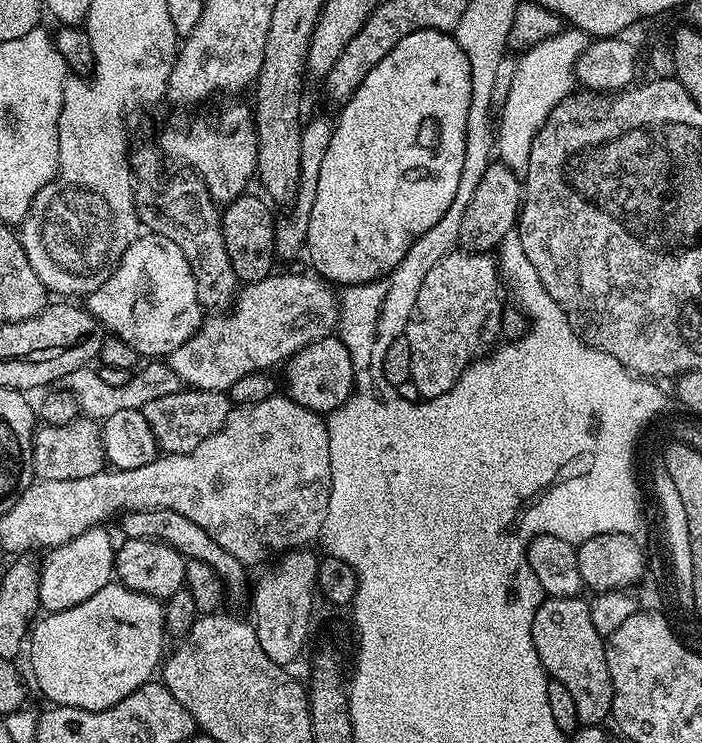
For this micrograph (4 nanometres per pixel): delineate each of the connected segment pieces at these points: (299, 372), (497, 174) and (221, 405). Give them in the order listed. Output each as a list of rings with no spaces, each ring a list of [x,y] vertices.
[[[333,334],[310,342],[310,346],[289,356],[283,368],[288,399],[298,402],[298,406],[309,408],[312,412],[321,414],[335,412],[353,394],[354,370],[350,362],[350,354],[340,341],[339,335]]]
[[[503,162],[489,163],[480,181],[471,185],[469,205],[458,229],[459,247],[466,252],[487,252],[499,249],[500,243],[517,227],[522,199],[522,180]]]
[[[188,388],[174,394],[166,394],[166,398],[154,398],[154,402],[146,402],[142,411],[159,451],[164,454],[182,454],[192,452],[194,446],[198,446],[198,442],[206,442],[210,434],[217,432],[226,422],[233,407],[227,392]]]

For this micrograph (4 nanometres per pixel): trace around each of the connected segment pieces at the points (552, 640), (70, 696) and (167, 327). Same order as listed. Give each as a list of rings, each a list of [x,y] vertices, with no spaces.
[[[580,596],[544,599],[536,607],[532,641],[544,671],[570,690],[580,724],[603,725],[604,719],[607,721],[612,715],[612,679],[606,662],[606,640],[594,630],[594,622],[590,622],[588,600]]]
[[[110,582],[98,590],[94,598],[78,602],[78,606],[70,610],[41,615],[31,629],[26,656],[32,659],[32,676],[48,702],[97,712],[122,702],[122,698],[134,694],[134,690],[153,679],[152,671],[161,667],[166,652],[164,638],[164,604],[152,596],[130,590],[124,584]]]
[[[155,234],[137,236],[110,279],[87,297],[86,307],[101,328],[134,346],[141,357],[148,356],[144,358],[171,356],[202,323],[198,290],[186,254],[170,238]]]

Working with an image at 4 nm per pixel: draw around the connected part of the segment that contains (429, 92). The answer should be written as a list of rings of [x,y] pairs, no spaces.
[[[418,30],[414,34],[406,34],[382,62],[362,78],[362,86],[354,90],[354,94],[339,109],[340,117],[335,117],[330,146],[326,146],[326,158],[322,158],[322,170],[318,170],[318,192],[314,194],[314,206],[310,210],[310,226],[308,227],[308,243],[306,257],[313,264],[315,275],[331,282],[333,285],[347,286],[349,284],[371,284],[373,280],[380,280],[388,276],[406,252],[410,250],[416,239],[430,230],[450,204],[458,191],[458,182],[462,178],[463,154],[466,152],[466,118],[470,108],[471,78],[470,64],[466,54],[459,46],[455,37],[447,32]]]

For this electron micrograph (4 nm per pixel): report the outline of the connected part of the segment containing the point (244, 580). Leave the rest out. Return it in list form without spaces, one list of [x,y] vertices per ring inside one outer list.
[[[159,508],[158,510],[138,510],[137,512],[126,512],[119,517],[120,528],[123,534],[130,540],[156,540],[159,544],[170,546],[174,550],[178,550],[180,555],[193,560],[201,560],[206,562],[218,574],[218,578],[224,583],[224,591],[229,597],[232,596],[236,600],[245,599],[246,593],[250,588],[250,580],[248,584],[248,576],[246,566],[238,558],[234,558],[234,554],[230,554],[226,550],[222,550],[222,546],[218,546],[218,542],[214,542],[212,538],[200,526],[190,522],[190,518],[186,518],[183,514],[178,514],[175,510],[166,510]]]

